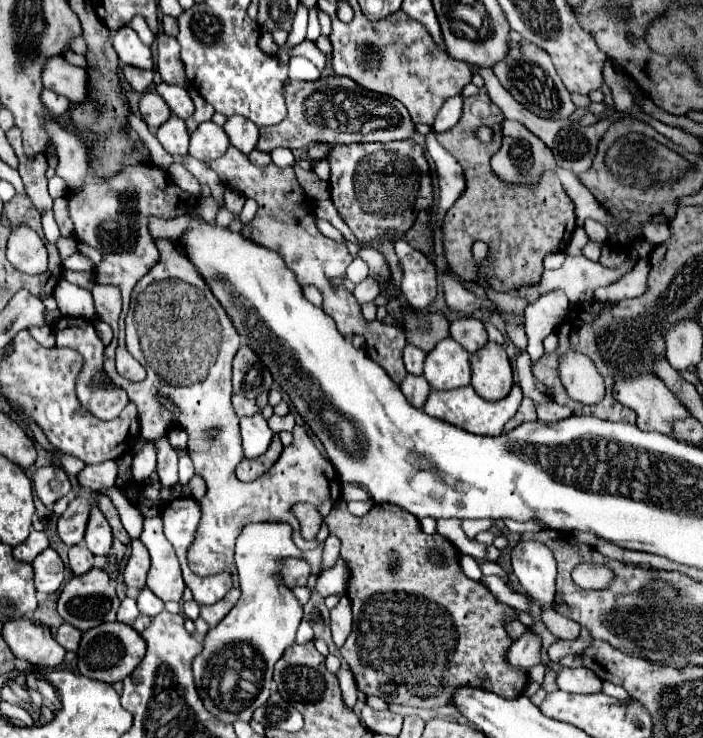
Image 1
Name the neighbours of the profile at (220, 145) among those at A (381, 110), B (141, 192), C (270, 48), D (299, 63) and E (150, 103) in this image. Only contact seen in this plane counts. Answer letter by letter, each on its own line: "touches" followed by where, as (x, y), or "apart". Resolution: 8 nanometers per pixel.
A: apart
B: apart
C: apart
D: apart
E: apart

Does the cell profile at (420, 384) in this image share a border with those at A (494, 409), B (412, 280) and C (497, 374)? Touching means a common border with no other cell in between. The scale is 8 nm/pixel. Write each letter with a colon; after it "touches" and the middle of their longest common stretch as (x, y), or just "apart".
A: touches (426, 399)
B: apart
C: apart

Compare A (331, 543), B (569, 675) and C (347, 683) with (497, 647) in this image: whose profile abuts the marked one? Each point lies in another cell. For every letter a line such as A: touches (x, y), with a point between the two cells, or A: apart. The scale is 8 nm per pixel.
A: touches (339, 542)
B: apart
C: touches (354, 677)

